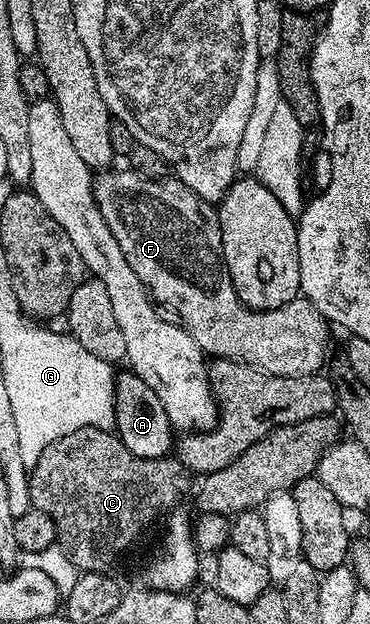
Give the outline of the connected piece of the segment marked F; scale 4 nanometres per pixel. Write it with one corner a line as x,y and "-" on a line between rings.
123,169
123,171
114,170
103,170
99,174
102,176
97,176
94,179
94,200
100,209
100,217
104,217
104,221
108,224
108,229
112,229
112,237
116,237
116,241
128,261
128,265
132,265
132,269
136,269
136,277
140,277
140,281
150,293
150,298
153,299
155,307
158,308
160,314
169,323
174,323
180,329
187,331
192,337
192,341
196,341
198,348
207,356
220,359
234,359
237,363
247,363
250,367
255,367
258,371
263,371
265,375
304,377
305,375
317,375
327,366
328,358
326,359
326,350
330,347
330,330
332,330
332,327
328,320
320,313
320,309
316,309
316,305
312,305
310,299
299,297
288,301
288,305
280,305
280,309
272,309
271,311
253,311
250,307
245,307
240,301
240,297
232,285
230,274
226,268
226,262
222,256
222,234
220,233
218,212
215,204
207,203
205,199
201,199
195,191
179,183
177,178
145,179
129,169

